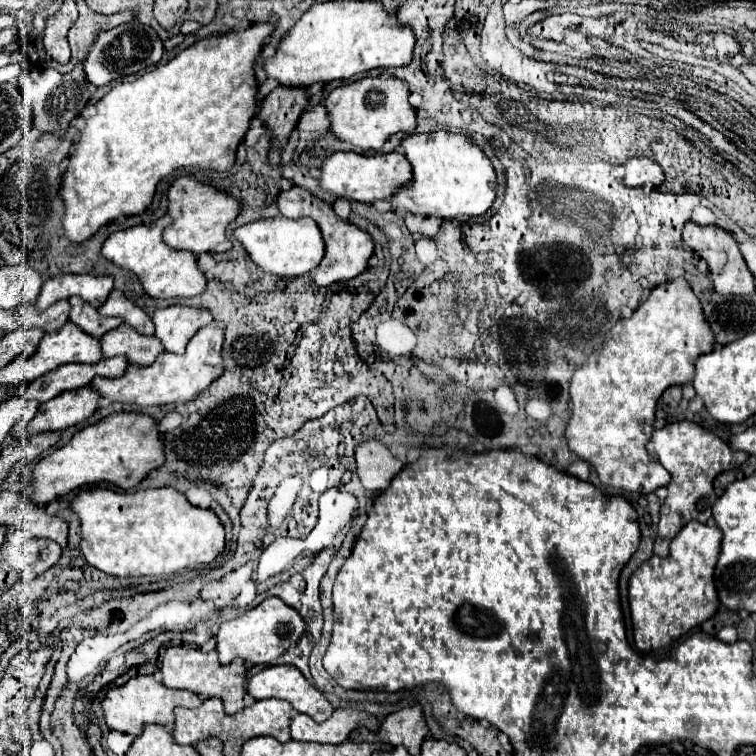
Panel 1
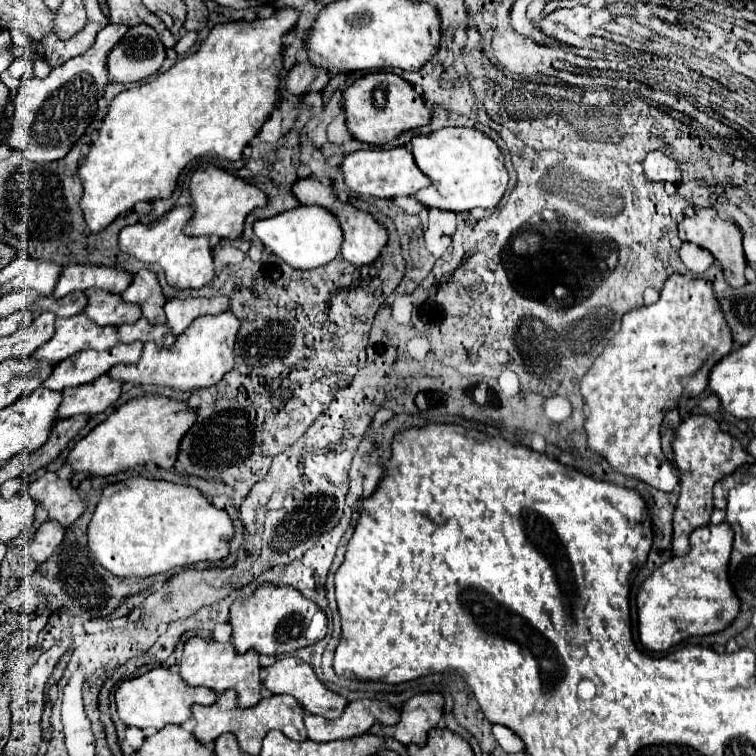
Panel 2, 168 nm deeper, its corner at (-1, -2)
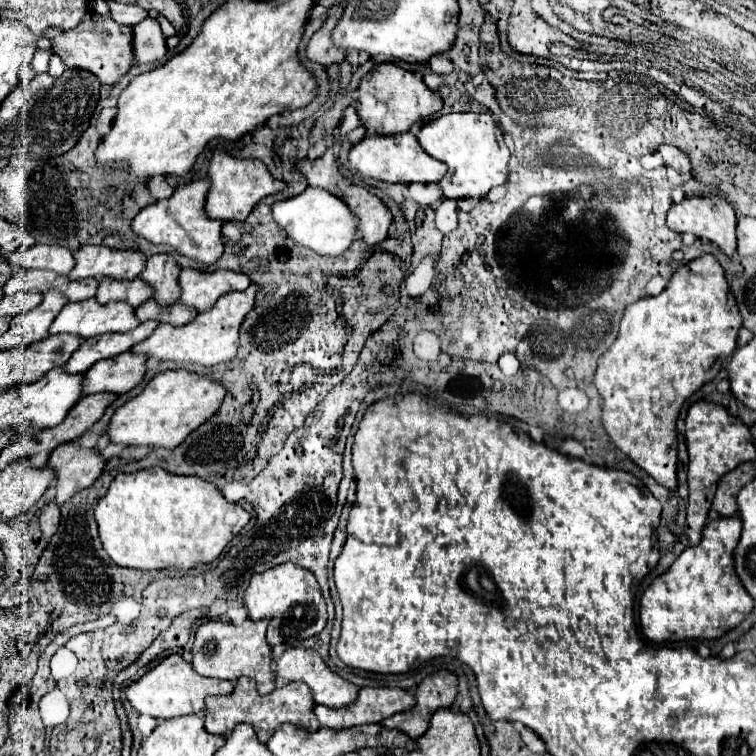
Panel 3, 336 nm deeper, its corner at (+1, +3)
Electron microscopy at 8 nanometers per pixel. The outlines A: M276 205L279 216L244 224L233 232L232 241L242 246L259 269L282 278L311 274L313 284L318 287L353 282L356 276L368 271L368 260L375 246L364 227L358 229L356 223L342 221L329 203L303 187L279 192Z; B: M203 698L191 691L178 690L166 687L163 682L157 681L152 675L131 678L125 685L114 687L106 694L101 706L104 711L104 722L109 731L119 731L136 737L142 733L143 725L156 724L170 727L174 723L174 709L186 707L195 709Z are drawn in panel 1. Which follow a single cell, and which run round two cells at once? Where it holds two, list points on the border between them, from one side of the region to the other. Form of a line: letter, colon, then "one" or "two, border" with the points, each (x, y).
A: two, border (279, 216), (282, 215), (294, 219), (307, 216), (321, 232), (324, 253), (311, 273)
B: one

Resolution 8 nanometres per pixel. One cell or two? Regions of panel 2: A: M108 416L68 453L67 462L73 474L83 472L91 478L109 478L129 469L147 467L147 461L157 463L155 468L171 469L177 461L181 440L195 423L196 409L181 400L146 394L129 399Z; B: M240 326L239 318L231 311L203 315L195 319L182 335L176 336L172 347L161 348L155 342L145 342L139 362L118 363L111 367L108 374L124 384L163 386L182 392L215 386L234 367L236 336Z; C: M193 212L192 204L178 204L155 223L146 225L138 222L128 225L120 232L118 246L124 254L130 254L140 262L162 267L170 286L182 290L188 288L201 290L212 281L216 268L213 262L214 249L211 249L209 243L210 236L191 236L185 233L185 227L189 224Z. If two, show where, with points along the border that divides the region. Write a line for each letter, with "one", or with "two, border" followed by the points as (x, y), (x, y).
A: one
B: one
C: one

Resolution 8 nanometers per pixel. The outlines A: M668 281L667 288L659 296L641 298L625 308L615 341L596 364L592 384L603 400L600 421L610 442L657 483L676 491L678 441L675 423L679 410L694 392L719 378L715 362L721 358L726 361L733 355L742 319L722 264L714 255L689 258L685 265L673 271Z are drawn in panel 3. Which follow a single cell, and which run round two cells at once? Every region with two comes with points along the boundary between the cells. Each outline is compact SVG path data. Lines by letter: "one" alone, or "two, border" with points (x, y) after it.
A: one

